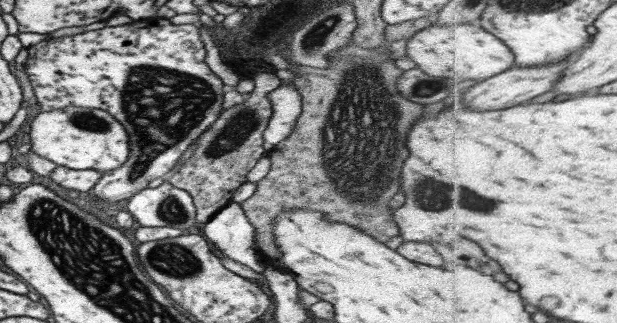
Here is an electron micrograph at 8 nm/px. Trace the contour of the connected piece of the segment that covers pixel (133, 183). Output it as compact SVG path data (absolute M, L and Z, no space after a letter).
M153 16L152 18L145 18L142 20L133 20L131 23L121 26L109 27L104 26L101 29L85 31L76 35L65 37L47 37L39 41L36 45L31 45L27 48L27 60L24 65L25 72L30 79L32 88L34 90L34 97L43 111L51 111L55 109L65 108L67 106L79 106L95 109L102 109L108 111L119 123L123 124L127 135L129 135L129 143L131 145L131 154L123 166L103 173L101 180L93 187L93 193L97 198L107 201L109 203L123 203L129 200L132 195L148 188L148 184L159 178L165 178L176 165L177 161L189 145L194 143L200 135L209 128L213 122L217 121L220 110L223 107L223 93L226 86L221 82L221 79L213 73L205 62L205 44L201 40L199 34L198 24L183 24L173 25L171 20Z

